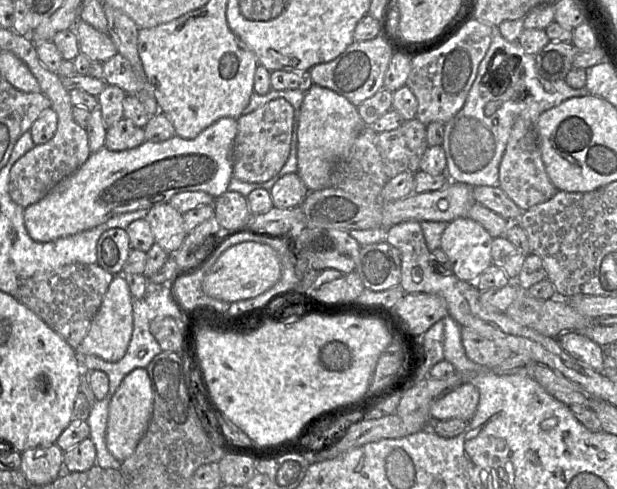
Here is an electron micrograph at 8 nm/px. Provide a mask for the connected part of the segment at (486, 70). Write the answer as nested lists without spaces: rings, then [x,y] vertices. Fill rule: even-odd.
[[[493,27],[490,47],[479,64],[476,78],[462,109],[444,125],[442,147],[446,156],[446,174],[450,181],[464,183],[472,187],[499,187],[499,168],[517,117],[536,123],[539,116],[565,100],[589,95],[589,91],[571,88],[565,80],[549,81],[536,69],[535,56],[527,54],[519,42],[507,41]],[[518,71],[521,86],[511,82],[511,75]],[[490,101],[497,102],[497,110],[491,116],[485,114],[485,106]]]

